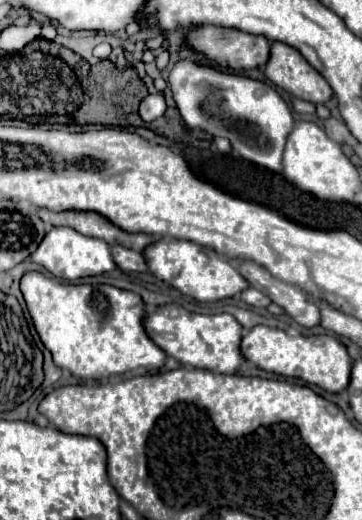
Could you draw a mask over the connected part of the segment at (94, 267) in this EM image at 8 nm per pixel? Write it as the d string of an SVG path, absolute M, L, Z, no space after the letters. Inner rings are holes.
M53 227L45 235L41 245L37 247L37 251L29 259L39 263L39 265L43 265L55 277L69 279L69 281L79 279L79 277L93 277L93 275L109 273L109 271L113 271L117 267L115 261L113 261L111 249L109 249L109 245L105 241L81 235L79 231L75 231L71 227Z

